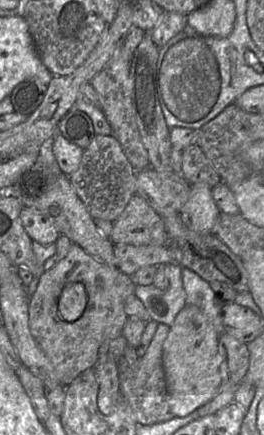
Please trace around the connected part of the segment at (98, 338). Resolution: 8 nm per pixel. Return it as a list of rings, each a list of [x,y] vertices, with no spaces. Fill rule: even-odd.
[[[72,244],[67,256],[41,275],[37,289],[29,298],[29,328],[51,362],[59,385],[67,387],[82,372],[93,369],[98,362],[102,344],[122,335],[129,318],[125,312],[125,301],[134,295],[135,286],[131,276],[118,267],[94,258],[77,244]],[[73,282],[84,285],[87,305],[79,319],[67,322],[59,314],[58,303],[63,289]]]

